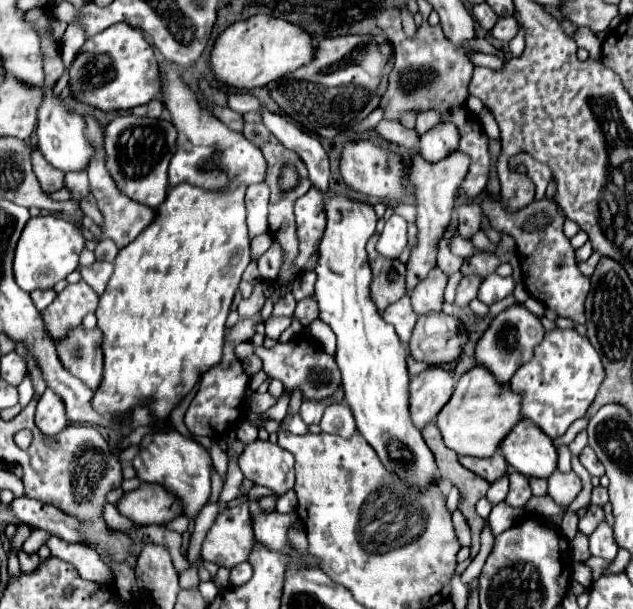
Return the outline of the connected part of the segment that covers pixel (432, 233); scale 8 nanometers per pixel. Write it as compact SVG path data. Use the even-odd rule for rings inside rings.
M418 151L410 159L406 179L414 187L414 199L416 199L416 209L418 209L418 213L416 213L418 235L416 235L416 245L410 251L410 259L406 263L406 267L408 267L406 289L408 291L412 291L436 265L436 247L438 247L438 241L442 239L444 231L448 229L448 225L452 221L454 197L456 197L458 185L462 183L462 177L466 177L466 173L468 173L468 165L470 165L470 159L464 153L458 153L458 151L444 157L438 163L424 161Z

